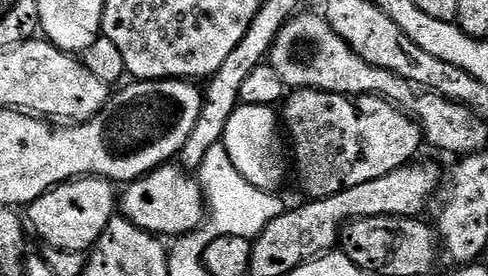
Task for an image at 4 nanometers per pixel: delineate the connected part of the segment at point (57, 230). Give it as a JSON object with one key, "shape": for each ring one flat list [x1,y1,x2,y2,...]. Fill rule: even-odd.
{"shape":[[81,176,74,180,67,180,64,184,51,188,46,194,39,196,33,204,27,205,27,223,30,225,31,231,33,228,45,240,43,243,49,248,88,252,96,247,98,238,104,233,108,223,117,215,118,192,115,192,112,188,115,188,113,181,99,176]]}

